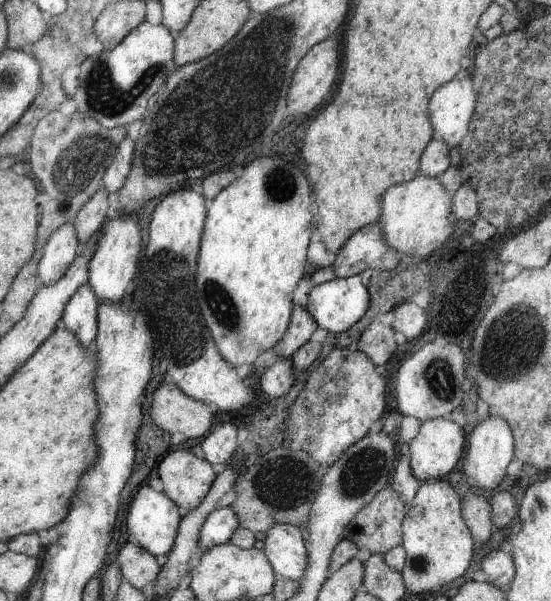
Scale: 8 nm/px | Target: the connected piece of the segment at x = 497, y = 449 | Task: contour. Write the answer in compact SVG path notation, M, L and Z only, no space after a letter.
M490 415L490 418L478 426L469 436L469 448L466 449L466 458L462 464L462 470L470 480L470 484L475 485L482 490L494 490L502 480L506 466L514 460L514 438L512 438L512 427L506 419Z

